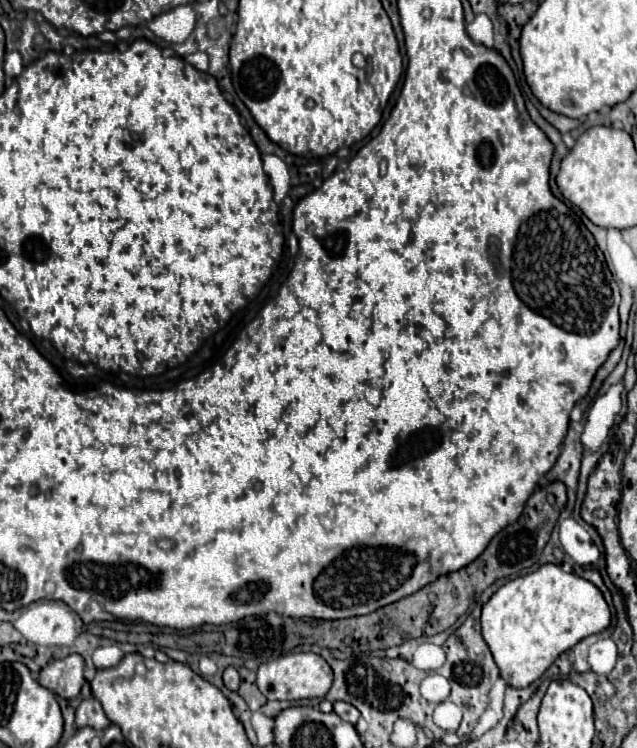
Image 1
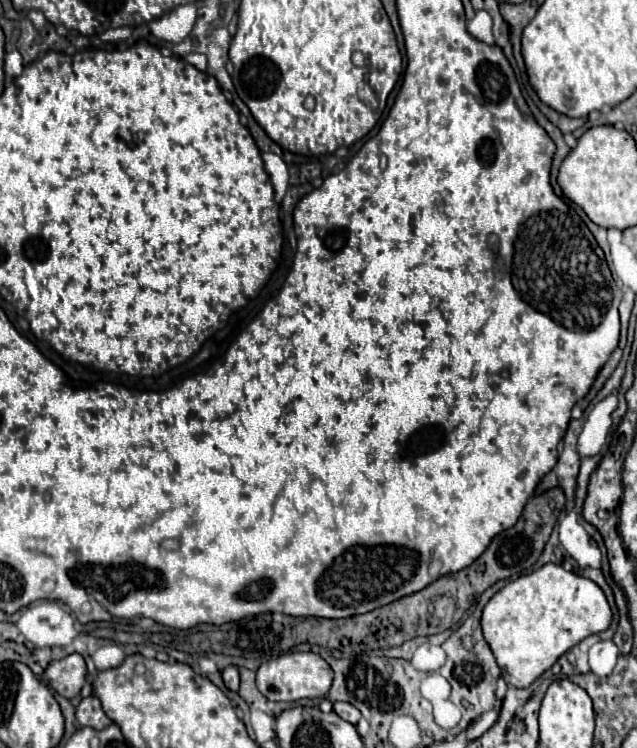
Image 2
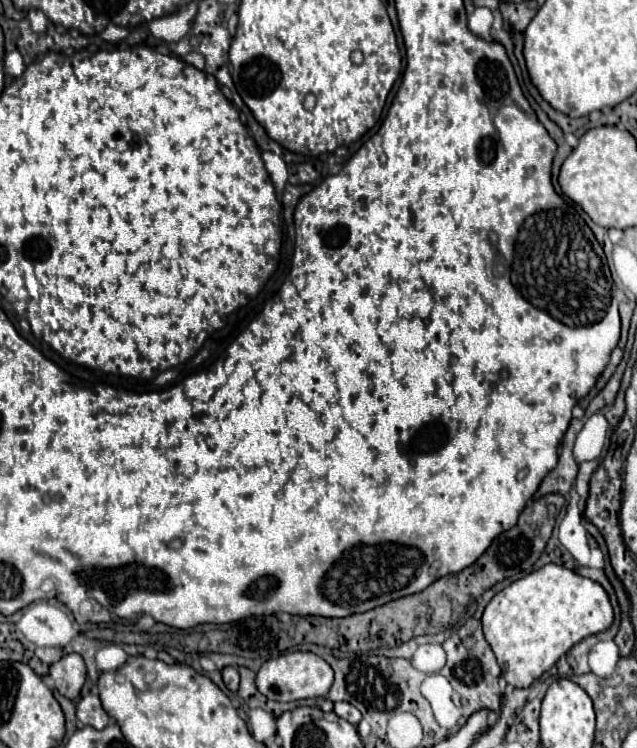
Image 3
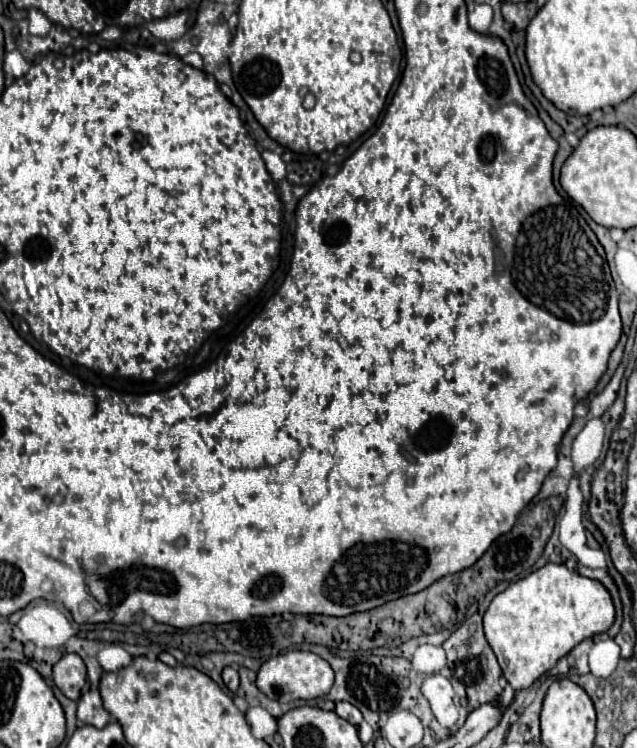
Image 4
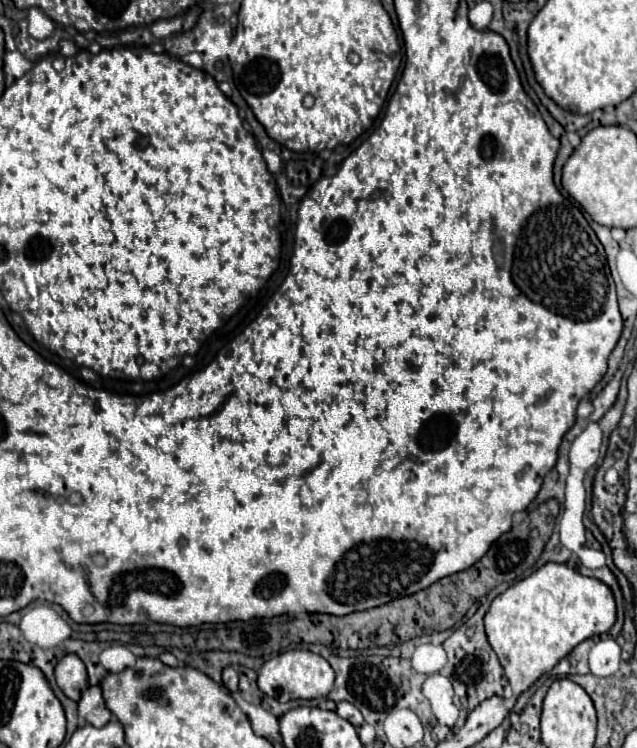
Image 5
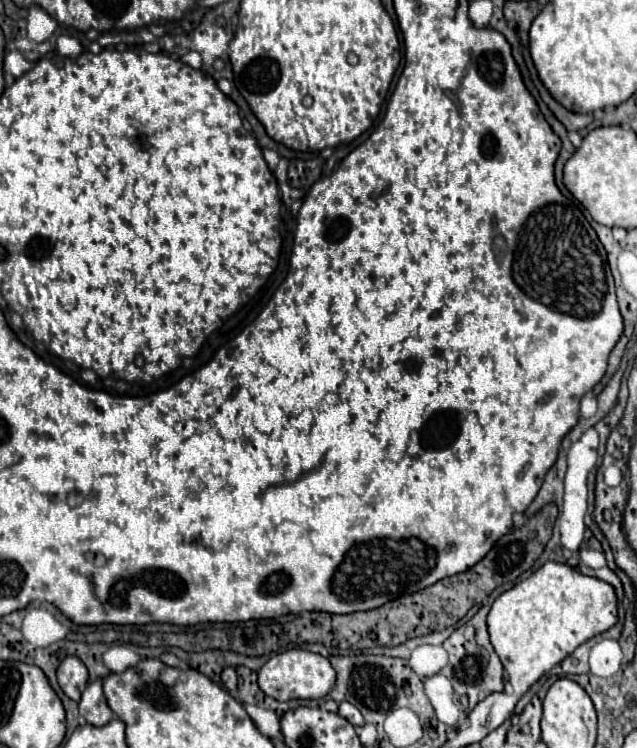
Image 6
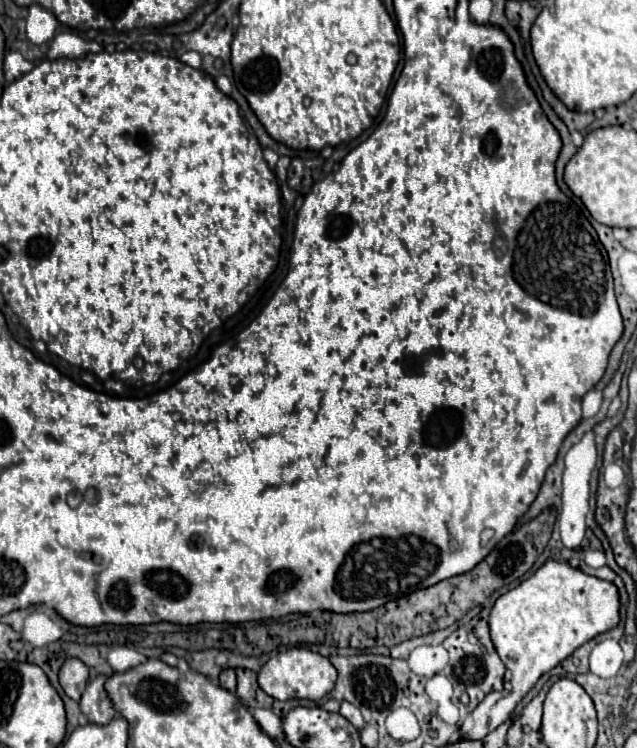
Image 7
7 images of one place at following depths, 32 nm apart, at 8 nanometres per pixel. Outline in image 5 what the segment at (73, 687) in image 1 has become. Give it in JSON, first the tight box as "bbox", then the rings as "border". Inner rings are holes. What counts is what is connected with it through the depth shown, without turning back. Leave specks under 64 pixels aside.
{"bbox":[56,654,88,702],"border":[[[76,654],[64,656],[56,666],[56,682],[68,698],[78,702],[82,690],[88,686],[88,674],[84,662]]]}

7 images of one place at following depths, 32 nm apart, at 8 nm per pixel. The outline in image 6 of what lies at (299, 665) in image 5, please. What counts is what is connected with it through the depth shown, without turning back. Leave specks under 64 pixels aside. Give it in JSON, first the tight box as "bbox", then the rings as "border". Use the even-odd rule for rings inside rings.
{"bbox":[258,648,336,702],"border":[[[300,648],[278,652],[258,672],[258,686],[262,688],[262,692],[280,702],[292,698],[306,698],[306,700],[324,698],[332,690],[334,680],[336,680],[336,670],[328,662],[328,658]]]}

